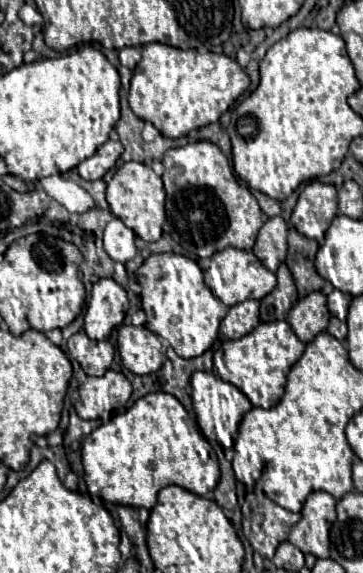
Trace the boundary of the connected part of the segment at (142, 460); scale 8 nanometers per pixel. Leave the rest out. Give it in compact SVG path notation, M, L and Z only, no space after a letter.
M149 393L137 399L125 413L117 415L107 425L97 427L83 443L85 459L85 483L91 495L97 495L109 503L127 507L153 509L157 505L157 495L163 487L179 485L195 495L205 495L215 489L219 481L219 463L213 447L201 435L197 423L185 411L185 407L169 393Z

